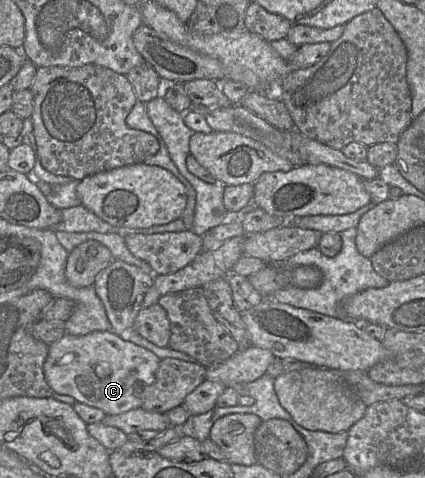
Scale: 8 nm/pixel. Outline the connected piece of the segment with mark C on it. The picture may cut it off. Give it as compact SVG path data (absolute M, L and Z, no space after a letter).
M111 330L82 336L66 333L49 345L44 376L55 393L99 408L106 415L117 415L141 407L142 393L153 383L160 361L151 351L123 340Z

